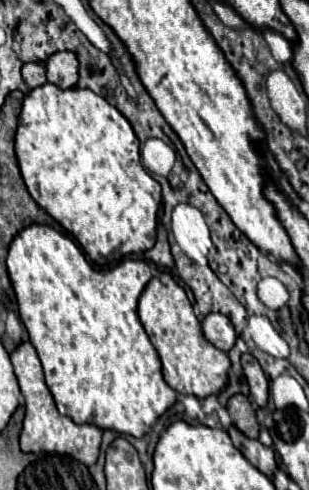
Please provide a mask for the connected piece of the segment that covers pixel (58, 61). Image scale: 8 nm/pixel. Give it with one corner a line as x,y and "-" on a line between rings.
60,52
60,54
54,54
48,64
46,64
46,70
48,70
48,82
56,84
58,88
62,90
68,90
68,88
74,88
76,82
78,82
78,70
76,70
76,56
72,52

